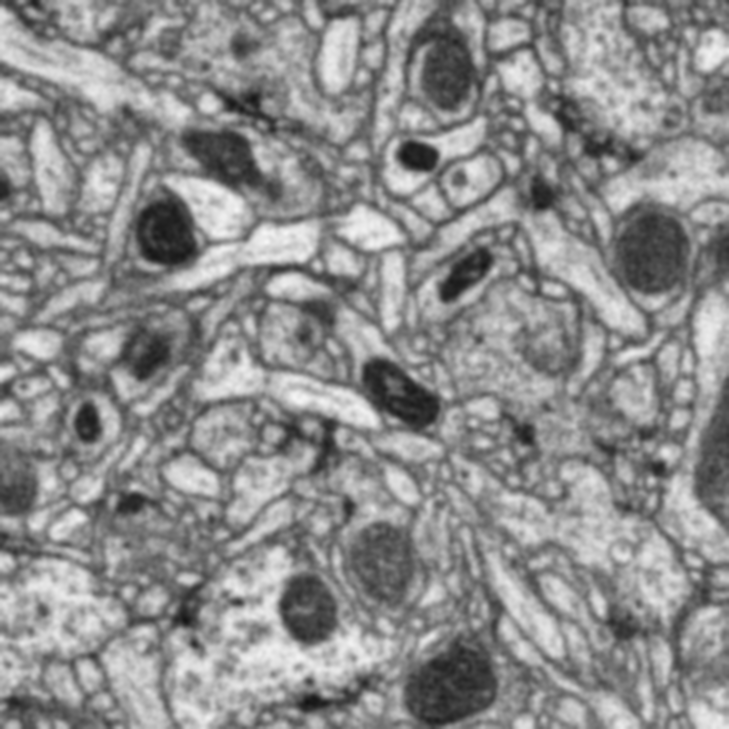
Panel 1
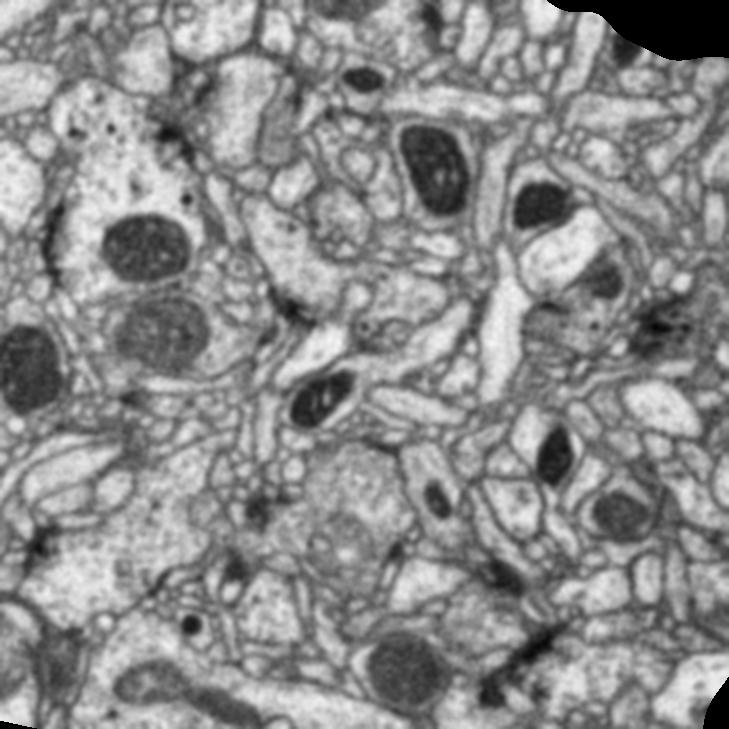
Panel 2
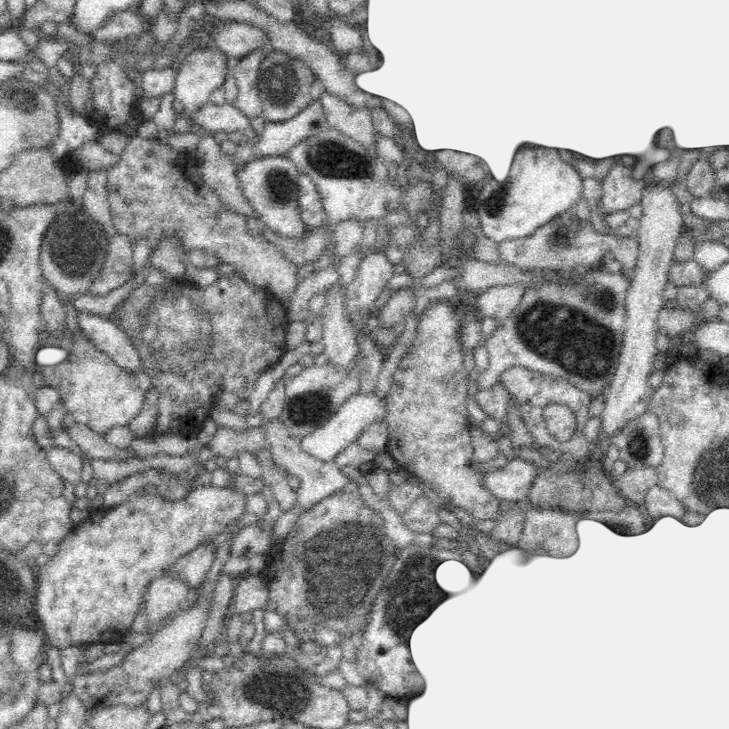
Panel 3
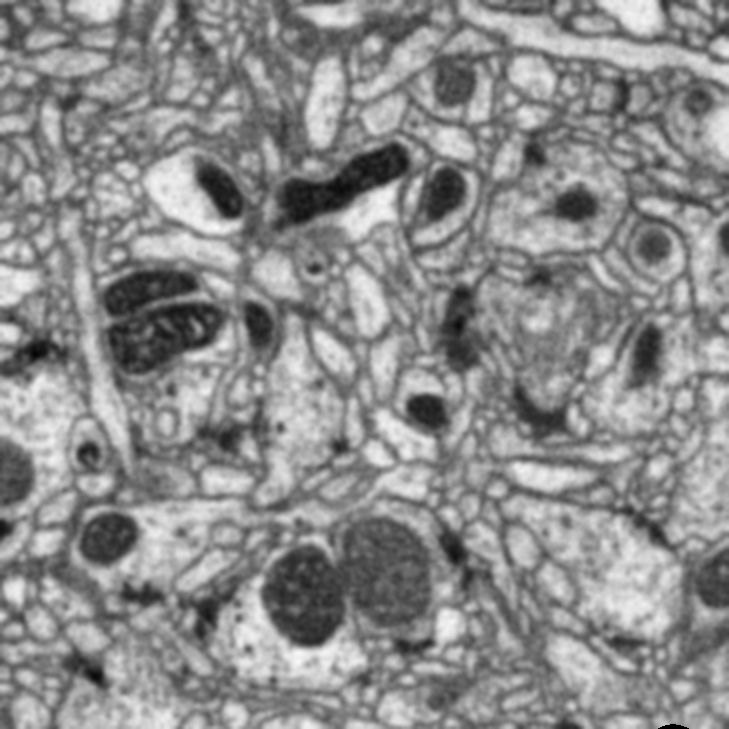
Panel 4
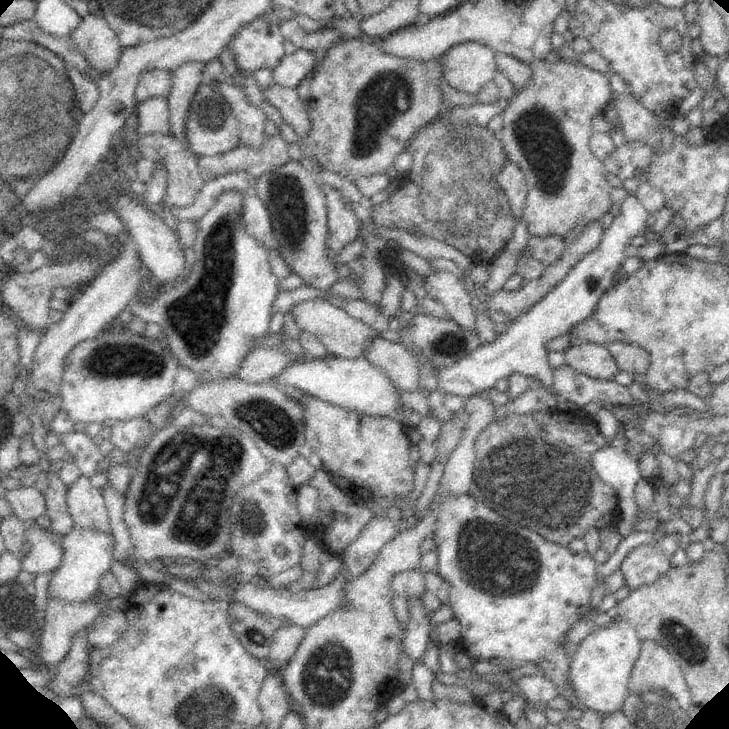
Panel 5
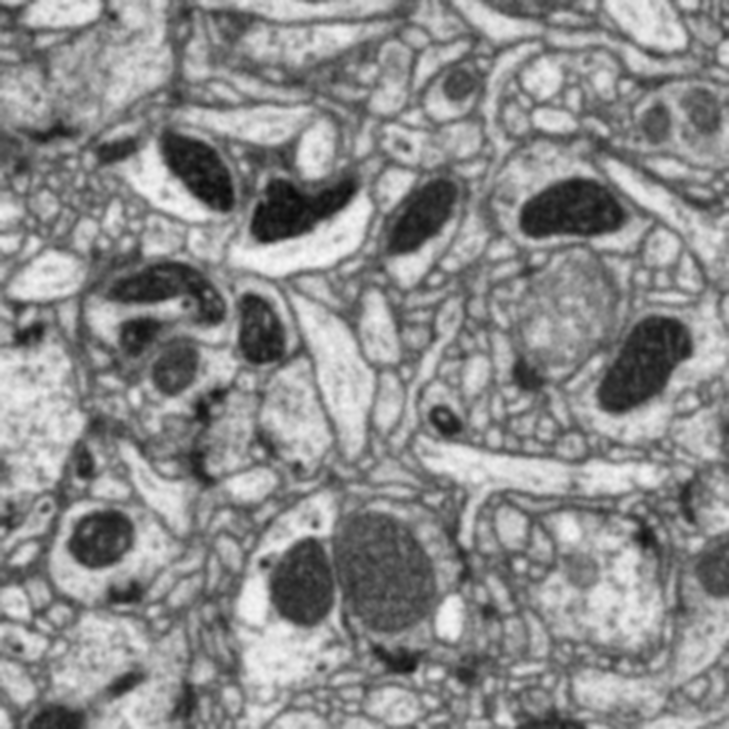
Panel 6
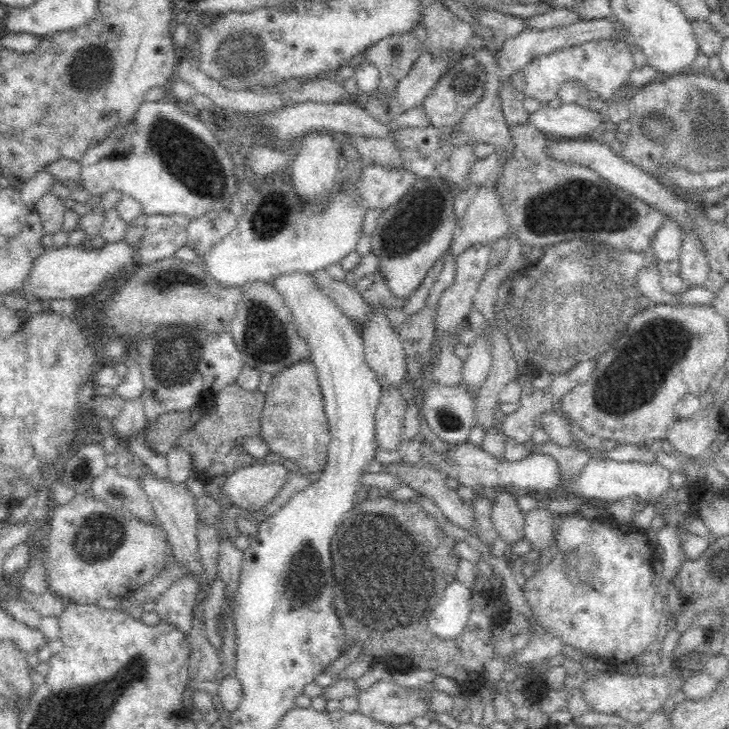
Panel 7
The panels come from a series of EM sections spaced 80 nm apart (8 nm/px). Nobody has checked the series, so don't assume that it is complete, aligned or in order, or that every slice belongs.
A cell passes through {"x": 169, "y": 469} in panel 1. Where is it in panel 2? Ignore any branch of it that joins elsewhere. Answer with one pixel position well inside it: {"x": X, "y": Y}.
{"x": 289, "y": 186}

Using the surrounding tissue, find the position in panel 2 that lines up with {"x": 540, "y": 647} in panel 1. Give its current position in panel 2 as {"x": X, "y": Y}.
{"x": 47, "y": 464}

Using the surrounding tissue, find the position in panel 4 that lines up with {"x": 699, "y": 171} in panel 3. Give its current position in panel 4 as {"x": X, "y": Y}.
{"x": 29, "y": 171}

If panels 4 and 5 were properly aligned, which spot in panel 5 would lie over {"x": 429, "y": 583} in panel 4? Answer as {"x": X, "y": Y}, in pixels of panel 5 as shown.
{"x": 572, "y": 458}

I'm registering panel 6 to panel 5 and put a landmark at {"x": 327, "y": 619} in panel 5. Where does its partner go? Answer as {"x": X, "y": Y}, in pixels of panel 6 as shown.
{"x": 147, "y": 502}

